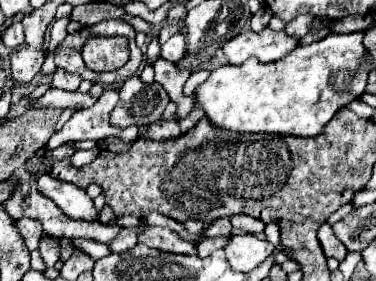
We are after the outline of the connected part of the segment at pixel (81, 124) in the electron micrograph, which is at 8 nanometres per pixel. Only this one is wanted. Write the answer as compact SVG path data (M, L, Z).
M108 85L102 97L88 109L78 109L64 127L50 139L48 147L60 147L68 141L84 141L84 139L106 139L106 137L118 137L125 142L133 142L138 137L138 127L125 129L110 125L110 113L118 103L118 91L114 85Z

